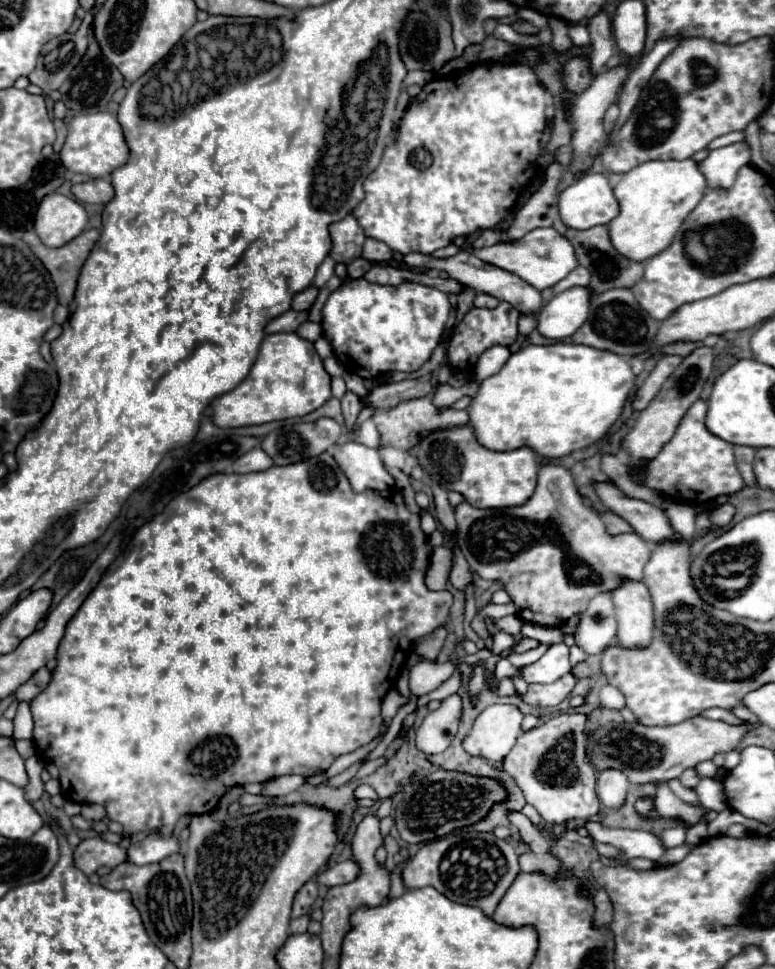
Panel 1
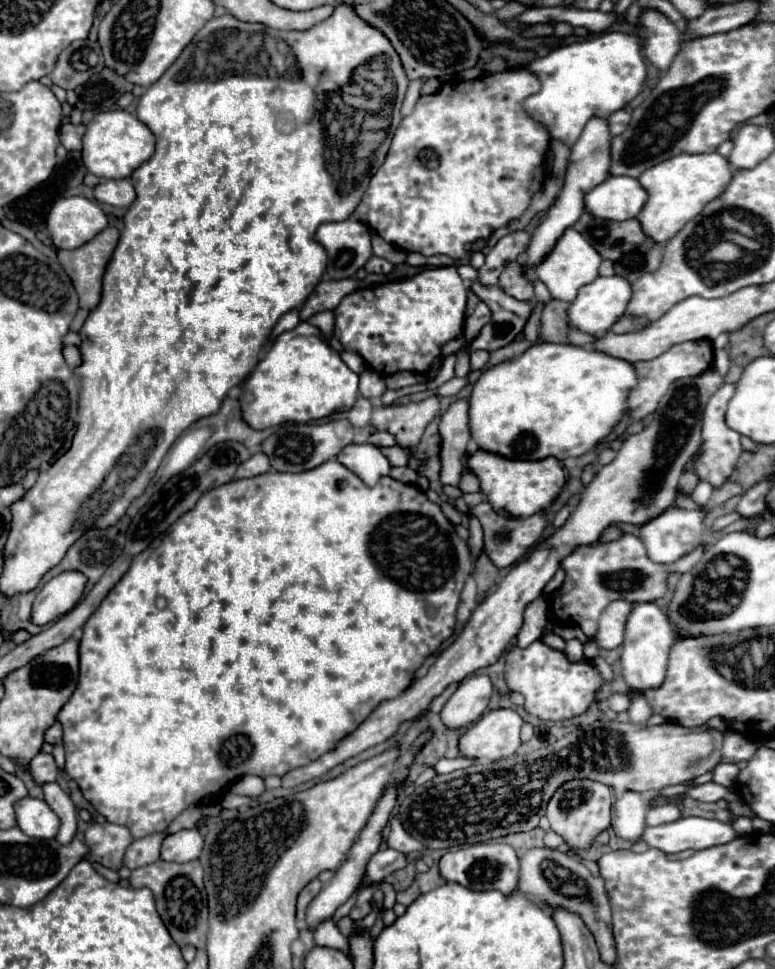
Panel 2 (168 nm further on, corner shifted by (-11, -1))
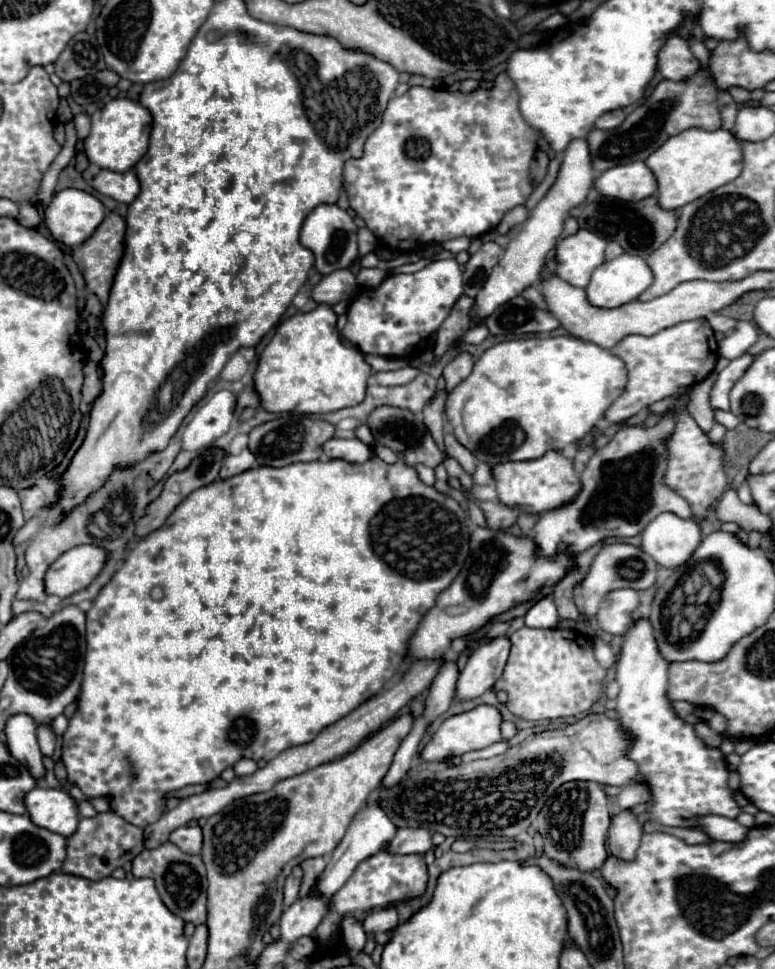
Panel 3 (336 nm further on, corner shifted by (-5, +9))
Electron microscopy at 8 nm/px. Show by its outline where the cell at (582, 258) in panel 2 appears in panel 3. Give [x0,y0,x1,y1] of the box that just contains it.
[557,230,607,288]

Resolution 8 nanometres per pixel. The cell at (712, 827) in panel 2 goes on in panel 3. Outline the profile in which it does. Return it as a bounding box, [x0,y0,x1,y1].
[699,816,749,844]

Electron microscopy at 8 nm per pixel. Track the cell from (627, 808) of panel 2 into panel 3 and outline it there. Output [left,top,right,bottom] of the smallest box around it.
[609,810,643,860]

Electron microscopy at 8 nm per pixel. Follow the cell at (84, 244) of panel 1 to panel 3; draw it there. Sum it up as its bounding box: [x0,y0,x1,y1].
[73,212,125,306]

